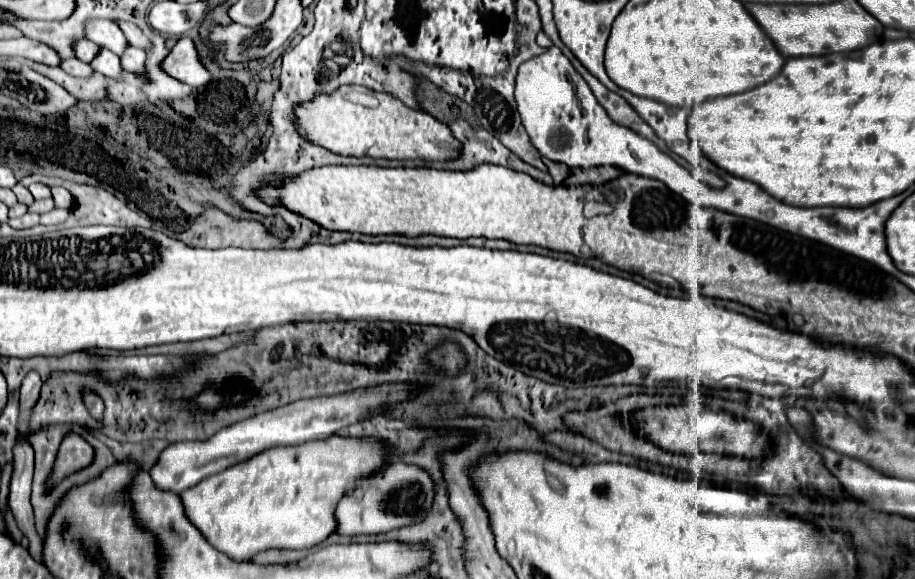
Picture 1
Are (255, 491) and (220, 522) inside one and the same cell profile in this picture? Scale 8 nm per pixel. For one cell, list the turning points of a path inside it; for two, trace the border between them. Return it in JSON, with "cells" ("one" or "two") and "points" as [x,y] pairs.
{"cells":"one","points":[[244,500]]}

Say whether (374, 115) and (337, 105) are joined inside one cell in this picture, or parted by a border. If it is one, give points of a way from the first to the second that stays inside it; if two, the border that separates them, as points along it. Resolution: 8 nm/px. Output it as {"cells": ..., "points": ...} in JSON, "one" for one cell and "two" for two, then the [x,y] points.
{"cells":"one","points":[[358,123]]}

